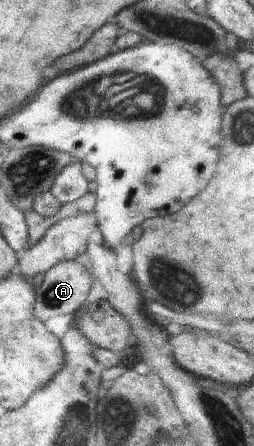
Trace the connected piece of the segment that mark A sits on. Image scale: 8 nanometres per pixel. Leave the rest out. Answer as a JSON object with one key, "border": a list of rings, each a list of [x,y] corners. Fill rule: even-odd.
{"border":[[[62,261],[45,273],[43,285],[35,292],[35,317],[46,322],[57,315],[71,315],[87,299],[91,277],[77,261]]]}

